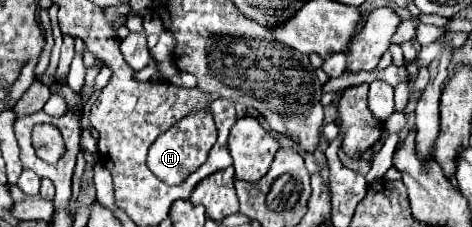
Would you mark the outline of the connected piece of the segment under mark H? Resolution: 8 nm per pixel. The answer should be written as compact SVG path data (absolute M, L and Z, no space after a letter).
M193 111L154 141L154 145L148 151L148 167L166 185L178 185L206 161L208 151L212 149L214 143L216 143L216 127L210 112Z

